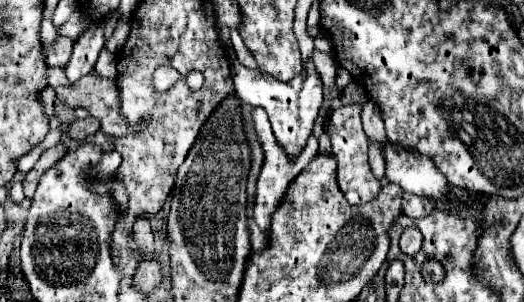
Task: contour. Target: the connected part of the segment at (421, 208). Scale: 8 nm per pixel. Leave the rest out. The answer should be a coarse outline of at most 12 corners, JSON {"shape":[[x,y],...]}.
{"shape":[[404,194],[404,214],[424,218],[434,210],[434,200]]}

